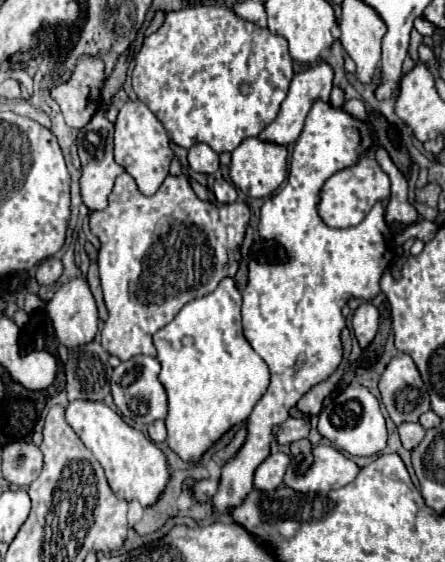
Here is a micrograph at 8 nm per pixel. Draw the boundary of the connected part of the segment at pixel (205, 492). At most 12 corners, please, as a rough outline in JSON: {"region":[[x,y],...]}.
{"region":[[216,479],[196,481],[190,491],[194,501],[206,503],[218,489]]}

